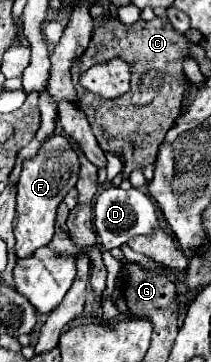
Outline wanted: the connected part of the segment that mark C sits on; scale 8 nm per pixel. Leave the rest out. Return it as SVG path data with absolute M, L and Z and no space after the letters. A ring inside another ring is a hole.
M156 17L154 21L138 21L124 25L120 21L108 19L94 29L88 49L72 63L72 83L76 87L78 107L88 117L88 123L102 147L102 151L112 153L124 161L124 177L130 177L134 169L144 169L156 159L156 151L164 141L166 131L172 127L180 113L180 101L184 93L186 75L182 71L182 59L188 55L188 41L178 33L166 17ZM112 57L122 57L132 65L130 91L120 99L100 99L80 85L80 75L92 67L92 63L108 61Z

